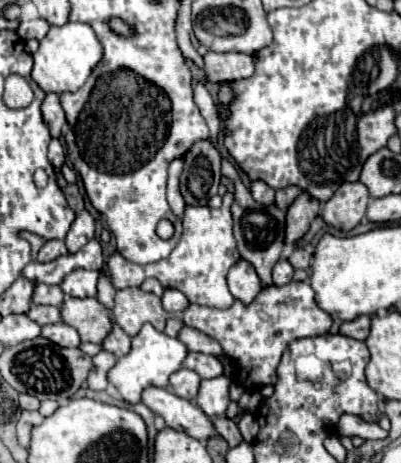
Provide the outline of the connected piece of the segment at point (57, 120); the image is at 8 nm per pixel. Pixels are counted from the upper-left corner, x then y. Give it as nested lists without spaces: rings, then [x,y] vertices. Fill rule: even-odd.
[[[47,94],[43,104],[41,104],[41,112],[43,112],[43,120],[49,126],[49,132],[53,138],[61,136],[61,128],[65,124],[65,112],[59,104],[59,96],[57,94]]]

